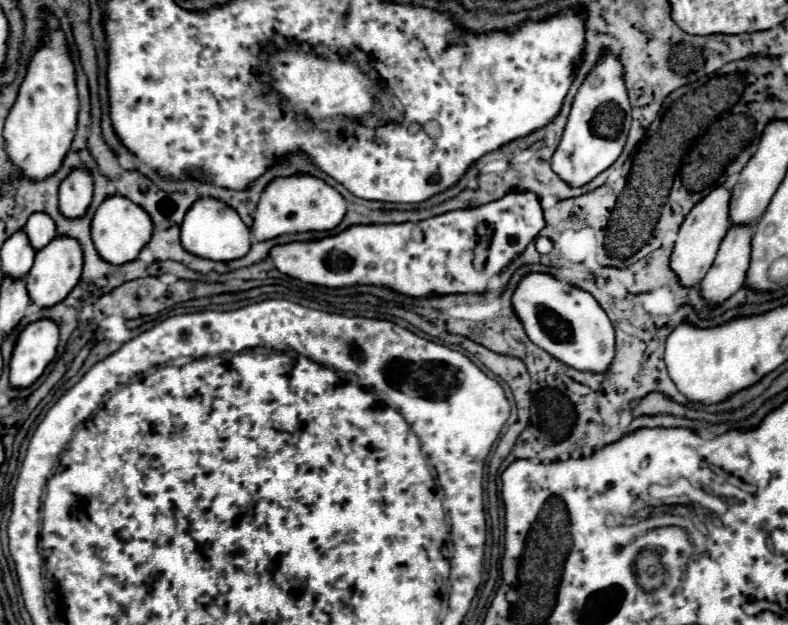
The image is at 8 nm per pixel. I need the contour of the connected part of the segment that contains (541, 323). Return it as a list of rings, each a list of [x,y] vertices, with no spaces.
[[[527,272],[525,276],[521,276],[519,284],[513,290],[511,306],[515,316],[519,316],[519,322],[523,324],[529,340],[563,364],[577,370],[601,374],[613,360],[613,324],[589,292],[569,282],[557,280],[555,276],[545,272]]]

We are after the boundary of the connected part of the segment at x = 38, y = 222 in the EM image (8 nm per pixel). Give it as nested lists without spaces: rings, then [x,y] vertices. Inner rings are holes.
[[[33,212],[29,218],[27,218],[27,224],[25,224],[25,232],[29,236],[29,242],[35,250],[43,248],[55,234],[55,222],[51,220],[51,216],[47,216],[47,212]]]

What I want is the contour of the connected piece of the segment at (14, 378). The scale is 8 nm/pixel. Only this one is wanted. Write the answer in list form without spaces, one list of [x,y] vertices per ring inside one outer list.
[[[35,320],[27,324],[15,340],[9,378],[11,386],[27,388],[31,386],[55,358],[59,344],[59,328],[53,320]]]

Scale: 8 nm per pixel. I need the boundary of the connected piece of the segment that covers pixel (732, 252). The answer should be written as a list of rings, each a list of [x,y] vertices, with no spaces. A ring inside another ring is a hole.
[[[733,224],[727,230],[711,270],[701,280],[701,292],[711,304],[727,300],[745,284],[751,264],[751,240],[751,224]]]

